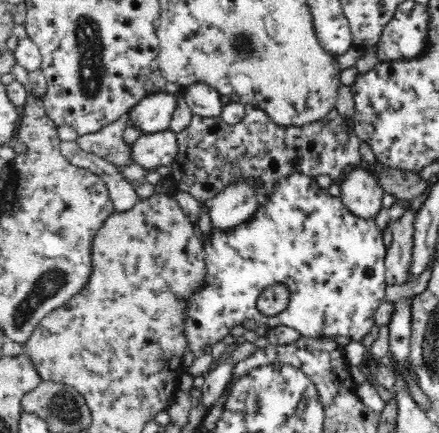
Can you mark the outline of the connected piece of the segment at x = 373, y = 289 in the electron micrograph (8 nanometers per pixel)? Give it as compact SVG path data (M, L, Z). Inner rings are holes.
M294 172L289 174L283 180L280 180L270 193L268 199L261 203L260 207L253 213L252 217L247 221L233 227L234 229L229 232L223 232L217 229L214 225L211 227L211 233L208 236L203 236L203 233L199 233L203 247L203 260L205 260L205 279L203 283L193 291L193 295L189 297L188 305L184 310L184 317L186 317L185 325L183 325L183 334L187 338L187 350L191 350L196 357L201 355L205 347L212 347L215 343L219 343L224 337L229 335L229 331L237 325L242 325L246 320L253 320L258 324L269 325L270 328L277 327L277 325L286 325L287 327L293 327L297 329L301 336L305 337L331 337L334 335L342 335L348 337L350 341L361 341L369 329L374 326L375 315L379 305L385 302L385 291L387 287L386 277L386 265L385 256L387 249L385 243L383 243L382 230L378 228L375 218L365 219L357 216L342 203L341 197L333 197L328 192L328 189L322 189L317 184L315 178L308 177L308 175ZM365 271L373 271L371 277L365 276ZM275 284L283 284L289 289L289 304L281 314L275 316L265 316L257 309L257 301L259 296L263 293L263 290L274 286Z

